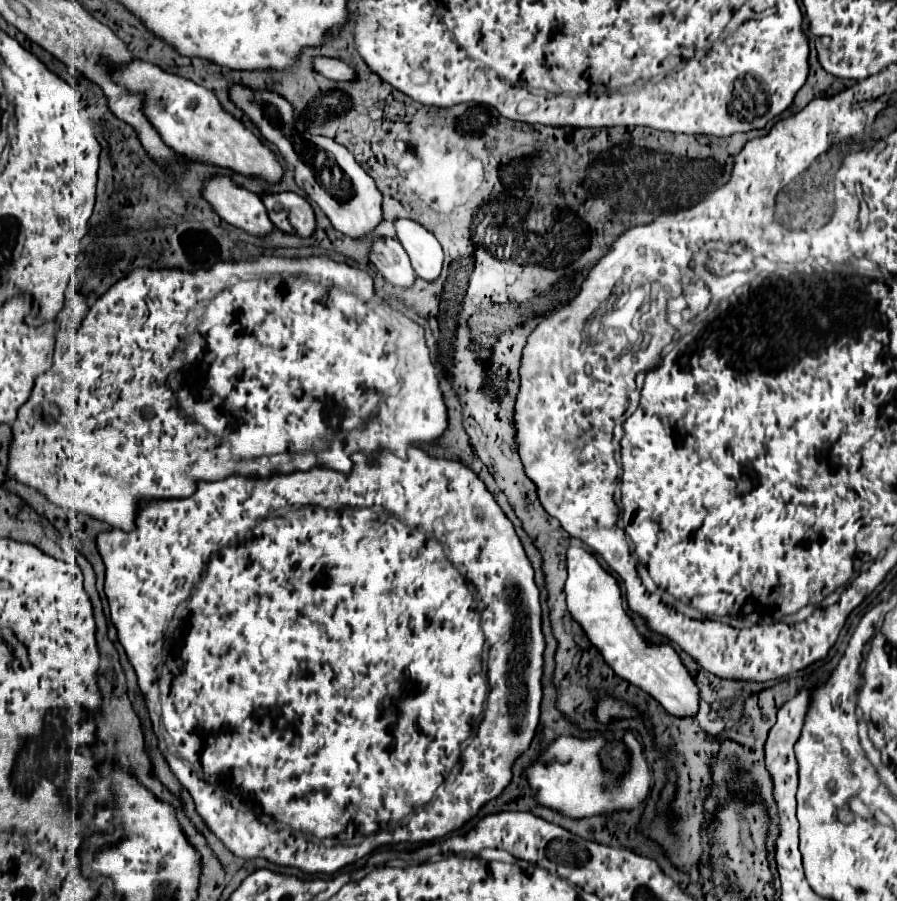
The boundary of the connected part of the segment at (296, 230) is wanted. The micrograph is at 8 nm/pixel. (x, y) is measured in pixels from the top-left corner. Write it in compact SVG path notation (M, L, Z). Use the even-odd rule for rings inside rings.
M280 192L262 196L262 202L274 226L278 226L278 230L282 230L284 234L310 238L316 232L316 216L306 198L294 192Z

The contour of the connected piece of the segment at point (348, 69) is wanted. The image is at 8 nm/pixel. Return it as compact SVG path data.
M314 58L314 68L330 78L330 80L340 80L340 82L354 82L358 78L358 74L354 74L356 70L352 66L346 66L346 62L342 60L334 60L334 58Z

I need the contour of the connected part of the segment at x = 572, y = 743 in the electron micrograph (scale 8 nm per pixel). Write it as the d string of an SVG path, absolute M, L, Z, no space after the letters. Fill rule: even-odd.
M632 732L624 734L624 744L630 750L630 770L622 780L614 780L600 766L598 752L604 746L602 736L594 736L590 740L578 740L574 736L560 736L542 756L526 770L528 782L532 786L534 798L552 810L558 810L564 816L572 818L588 818L612 810L630 810L644 802L650 790L650 770L642 754L642 746L632 736Z

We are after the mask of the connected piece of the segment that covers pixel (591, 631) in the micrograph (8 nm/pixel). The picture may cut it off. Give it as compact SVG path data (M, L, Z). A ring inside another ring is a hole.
M586 548L568 550L566 590L572 618L582 626L588 640L594 642L594 646L600 650L604 662L620 678L648 692L676 718L690 718L700 712L700 690L692 674L680 662L680 656L670 644L664 644L664 648L646 648L644 638L636 632L636 624L624 608L616 578L608 574Z

